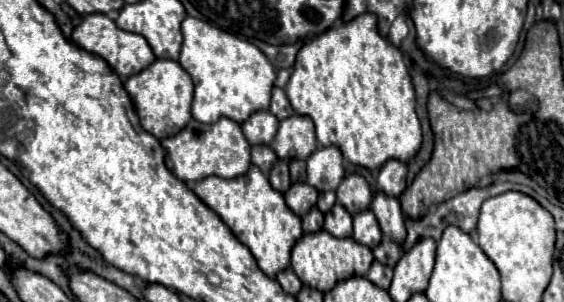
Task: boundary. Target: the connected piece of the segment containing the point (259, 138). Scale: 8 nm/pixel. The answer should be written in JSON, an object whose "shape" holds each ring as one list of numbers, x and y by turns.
{"shape":[[256,111,242,123,242,131,252,145,270,145,272,137,276,135,276,129,278,119,270,111]]}

